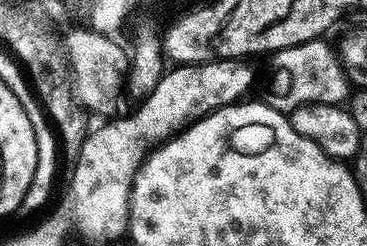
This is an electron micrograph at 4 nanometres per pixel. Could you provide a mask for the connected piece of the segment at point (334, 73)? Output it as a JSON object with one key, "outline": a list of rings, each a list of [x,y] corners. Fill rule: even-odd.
{"outline":[[[317,38],[313,41],[309,41],[308,43],[302,43],[299,47],[281,49],[270,56],[271,84],[268,85],[267,95],[265,95],[265,102],[268,103],[270,107],[284,113],[290,113],[297,110],[297,108],[303,103],[333,103],[339,105],[348,98],[348,72],[343,66],[336,48],[334,51],[329,44],[323,42],[327,41],[324,41],[322,38]]]}

